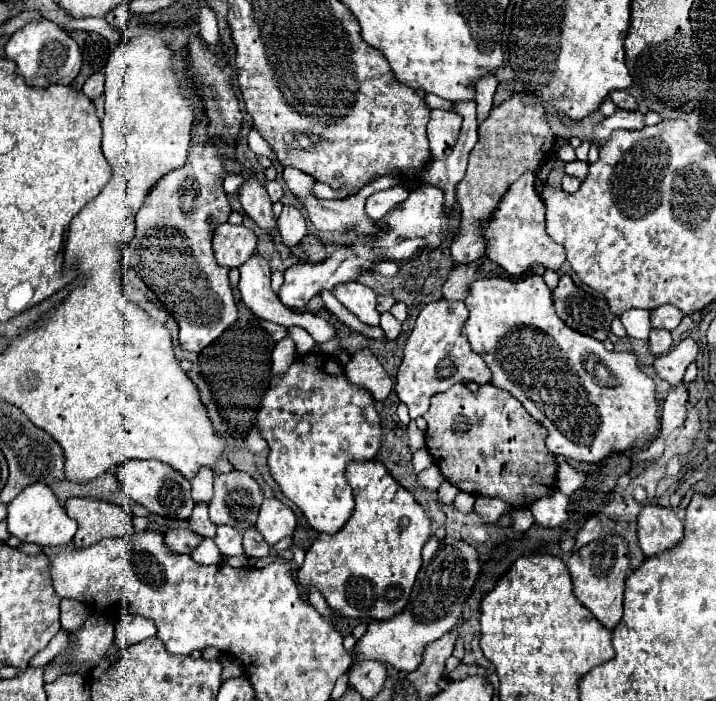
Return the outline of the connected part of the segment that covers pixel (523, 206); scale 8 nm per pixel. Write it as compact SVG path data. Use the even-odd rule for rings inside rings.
M525 171L505 191L481 235L485 239L485 255L501 269L505 269L509 275L521 275L535 265L559 271L559 267L565 263L565 249L557 245L553 239L549 239L549 235L545 233L543 199L535 189L533 171Z

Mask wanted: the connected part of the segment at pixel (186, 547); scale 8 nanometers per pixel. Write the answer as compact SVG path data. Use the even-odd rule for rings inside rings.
M169 529L163 539L173 553L185 553L185 555L189 555L201 543L201 537L193 535L193 531L189 529Z

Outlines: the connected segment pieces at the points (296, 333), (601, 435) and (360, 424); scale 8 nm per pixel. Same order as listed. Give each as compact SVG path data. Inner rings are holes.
M301 327L289 329L289 337L295 341L295 347L297 347L297 351L299 351L301 355L303 355L303 353L309 353L309 351L313 349L313 345L315 345L313 337L311 337L305 329L301 329Z
M543 277L479 279L471 285L471 295L465 299L465 305L469 307L465 335L473 351L479 353L493 371L491 383L519 399L525 411L549 431L545 445L551 453L593 465L613 453L645 449L655 437L659 437L661 419L657 387L653 379L639 369L635 353L607 351L601 341L569 329L555 313L551 289L545 285Z
M295 361L283 377L275 377L275 379L271 381L271 387L269 387L267 393L265 393L263 403L261 403L261 409L259 409L259 415L257 415L261 435L263 435L263 437L267 439L267 443L269 443L269 469L271 469L273 479L275 479L277 485L281 487L283 495L285 495L287 499L291 499L291 501L301 509L301 513L305 515L307 523L309 523L315 531L319 531L319 533L329 533L329 535L333 535L333 533L337 533L337 531L343 529L343 525L345 525L347 519L351 517L351 511L353 511L353 505L355 505L355 503L353 503L353 495L351 495L351 487L349 487L349 483L347 483L347 479L345 479L345 469L347 469L347 465L349 465L351 461L371 461L371 459L377 455L377 451L379 451L379 437L381 437L379 413L375 411L371 393L367 393L365 389L359 389L359 387L351 385L351 383L347 381L347 377L343 375L343 369L331 369L331 371L333 371L333 373L325 373L323 369L309 369L303 361Z

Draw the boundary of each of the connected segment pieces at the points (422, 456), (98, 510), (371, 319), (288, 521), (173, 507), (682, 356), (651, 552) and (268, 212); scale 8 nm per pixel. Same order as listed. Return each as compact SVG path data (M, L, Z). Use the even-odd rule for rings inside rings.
M425 447L419 449L419 451L415 451L415 455L413 455L413 467L417 471L423 471L423 469L427 469L431 465L433 465L433 457L429 455L429 451Z
M73 497L65 503L65 511L79 525L73 539L75 547L91 547L107 537L133 535L131 513L115 503Z
M345 283L345 287L337 287L335 297L365 325L379 325L379 311L375 309L377 297L375 293L361 283Z
M265 499L255 529L265 537L269 545L275 545L283 537L291 537L295 525L295 513L285 503L281 503L279 499Z
M127 461L115 470L118 481L123 485L123 489L133 501L143 505L147 511L169 517L169 519L189 519L191 511L195 507L191 499L191 485L183 475L177 475L169 465L161 461Z
M685 337L683 341L679 341L673 351L657 357L653 361L653 369L657 371L657 375L661 379L665 379L667 383L681 383L683 381L683 375L685 375L685 367L695 361L699 353L699 347L697 343L691 339L691 337Z
M645 505L639 515L637 537L645 557L655 557L681 543L683 523L673 509L661 505Z
M255 177L245 179L245 185L239 191L239 201L243 205L245 215L249 219L253 219L257 223L257 227L261 227L267 235L277 235L277 219L271 209L273 203L271 203L263 183L259 183Z

